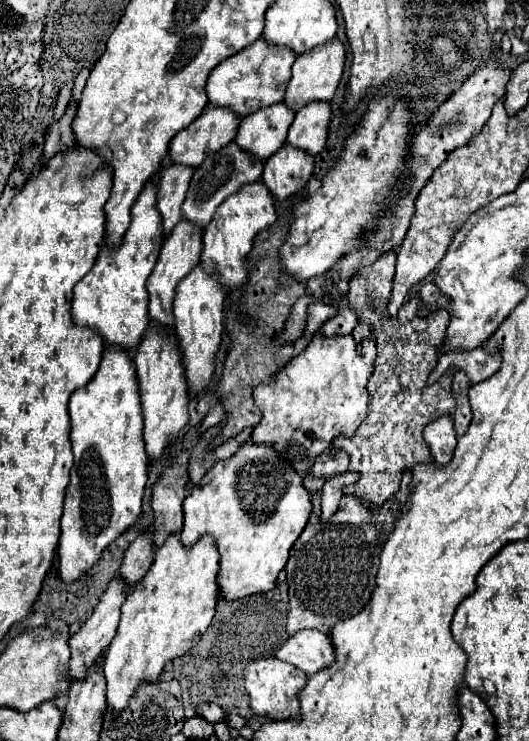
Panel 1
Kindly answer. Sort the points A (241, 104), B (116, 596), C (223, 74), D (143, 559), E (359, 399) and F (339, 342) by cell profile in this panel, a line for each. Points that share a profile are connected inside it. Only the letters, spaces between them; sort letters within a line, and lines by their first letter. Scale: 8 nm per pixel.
A C
B
D
E F

